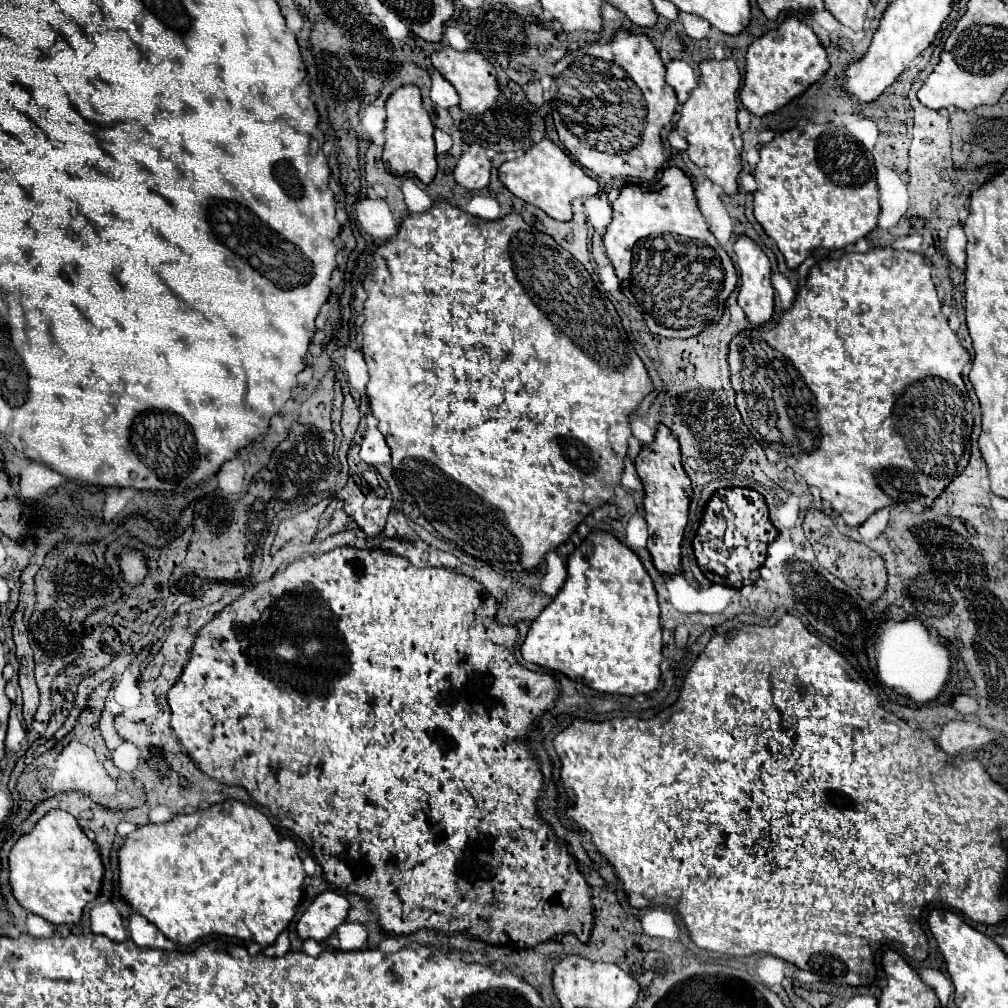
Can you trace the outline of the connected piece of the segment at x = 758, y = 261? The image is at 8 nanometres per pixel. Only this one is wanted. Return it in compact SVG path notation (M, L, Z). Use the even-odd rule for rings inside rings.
M748 236L734 244L740 270L738 304L754 328L764 326L774 314L774 288L770 284L770 260Z

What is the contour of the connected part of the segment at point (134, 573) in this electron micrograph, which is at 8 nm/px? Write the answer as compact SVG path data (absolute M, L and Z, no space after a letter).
M126 548L122 558L120 558L120 568L122 568L122 576L128 584L140 584L148 572L148 566L146 566L146 560L140 552L136 550L130 550Z

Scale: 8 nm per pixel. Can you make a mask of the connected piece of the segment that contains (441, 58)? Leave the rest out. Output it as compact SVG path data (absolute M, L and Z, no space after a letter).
M444 46L442 50L432 54L432 66L456 88L456 92L460 96L460 108L464 112L468 112L468 114L476 114L476 116L484 114L486 110L492 108L492 104L500 96L500 88L498 88L494 66L476 50L458 52L454 48Z

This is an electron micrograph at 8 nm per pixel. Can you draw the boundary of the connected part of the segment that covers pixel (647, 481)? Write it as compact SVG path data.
M658 426L656 440L650 446L644 446L640 456L636 458L636 472L644 484L644 510L648 522L648 550L652 554L652 562L662 576L682 574L682 554L680 542L688 524L688 506L692 498L690 478L680 464L680 448L678 440L666 426Z

